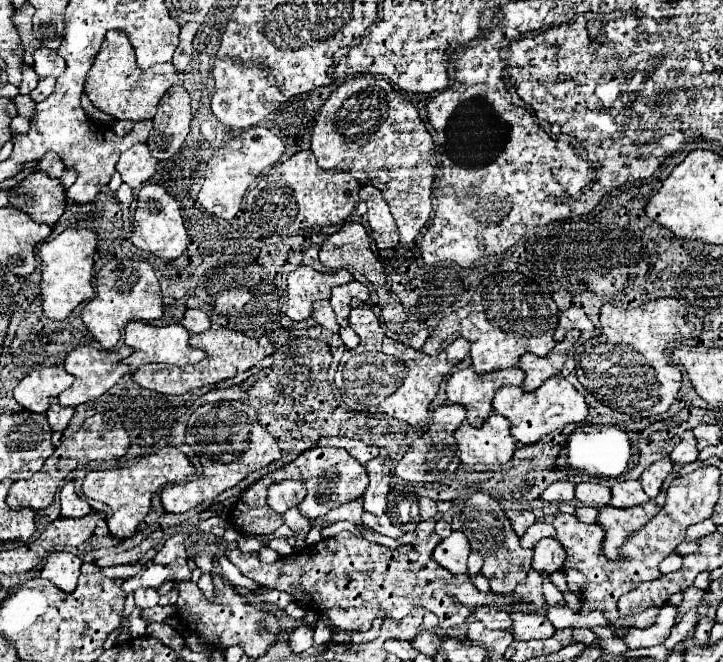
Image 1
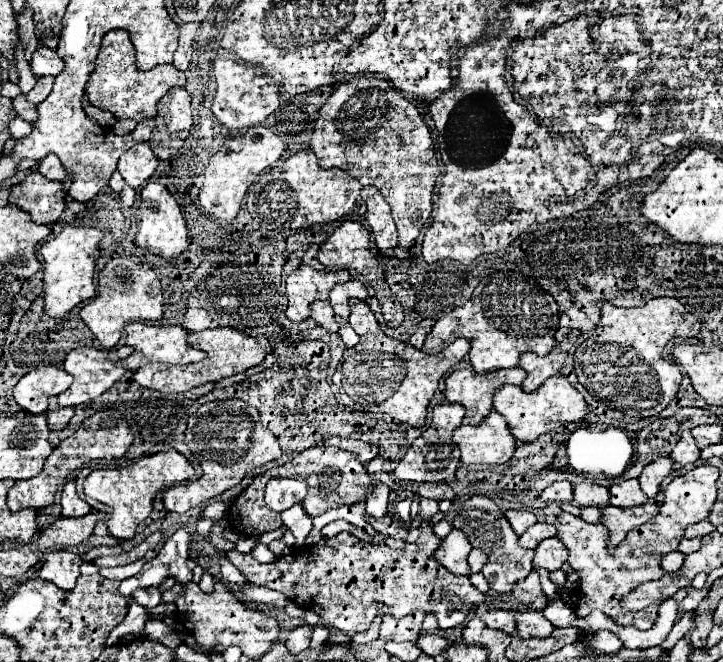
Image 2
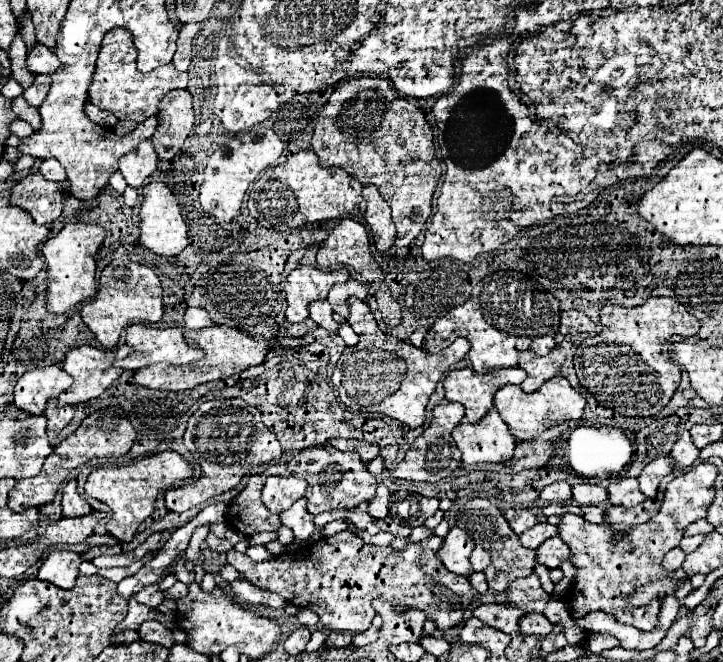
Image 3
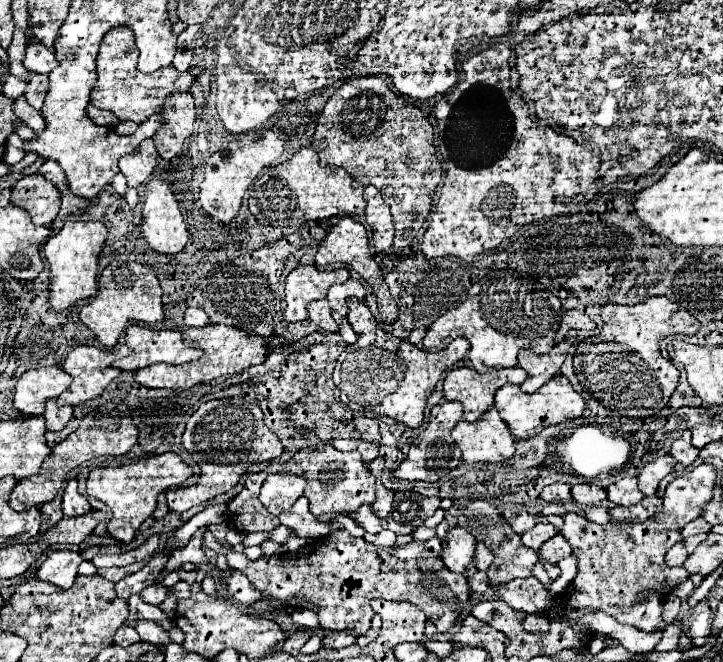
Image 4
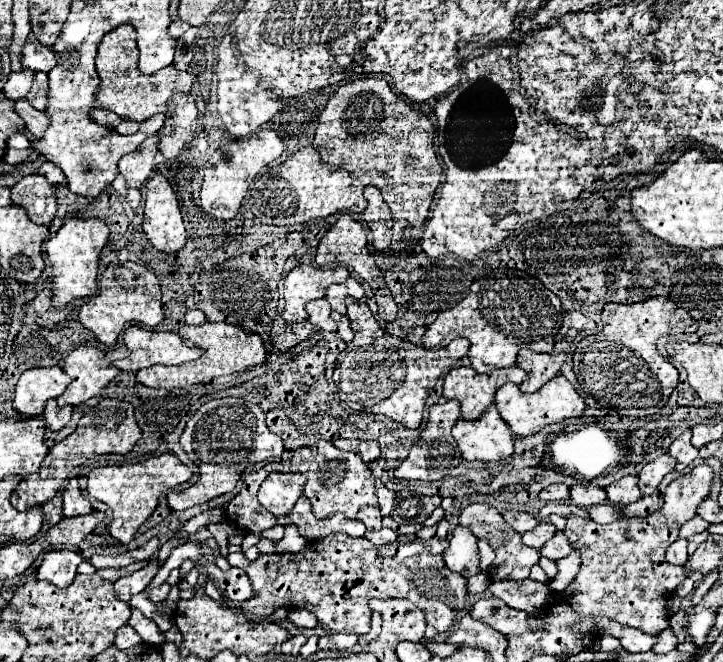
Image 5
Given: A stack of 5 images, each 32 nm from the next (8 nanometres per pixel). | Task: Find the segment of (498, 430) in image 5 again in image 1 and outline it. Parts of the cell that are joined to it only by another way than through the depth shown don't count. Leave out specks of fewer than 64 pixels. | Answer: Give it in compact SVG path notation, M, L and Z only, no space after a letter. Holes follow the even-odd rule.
M492 414L480 428L462 424L454 438L462 452L462 464L506 464L516 450L510 424L500 414Z

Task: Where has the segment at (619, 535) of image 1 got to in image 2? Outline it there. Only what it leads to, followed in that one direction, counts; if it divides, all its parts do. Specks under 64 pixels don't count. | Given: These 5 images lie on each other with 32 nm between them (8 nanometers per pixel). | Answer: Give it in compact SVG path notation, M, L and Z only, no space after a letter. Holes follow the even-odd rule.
M648 500L642 506L634 508L616 508L616 506L604 506L602 508L602 518L600 522L608 528L610 538L608 538L608 552L614 554L614 548L626 538L626 534L640 524L648 522L652 516L658 514L660 504L654 500Z

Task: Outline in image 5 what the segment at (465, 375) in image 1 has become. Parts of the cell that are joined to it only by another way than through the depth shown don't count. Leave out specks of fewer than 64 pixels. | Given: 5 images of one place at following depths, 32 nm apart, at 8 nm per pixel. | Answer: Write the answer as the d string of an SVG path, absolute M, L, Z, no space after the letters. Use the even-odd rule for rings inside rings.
M518 366L492 370L488 374L478 374L474 368L452 368L444 378L444 398L458 400L462 404L464 420L478 420L482 412L494 402L496 390L506 384L522 384L526 372Z

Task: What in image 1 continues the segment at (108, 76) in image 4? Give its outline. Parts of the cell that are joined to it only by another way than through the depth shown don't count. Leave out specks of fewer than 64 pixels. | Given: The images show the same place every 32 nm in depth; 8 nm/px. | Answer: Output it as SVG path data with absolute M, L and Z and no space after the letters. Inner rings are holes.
M110 30L104 38L100 52L94 58L92 70L86 76L86 94L90 96L92 104L110 114L116 120L150 120L156 114L156 106L164 92L172 84L182 84L184 74L178 72L171 62L156 64L153 70L140 70L136 64L134 48L122 30Z

